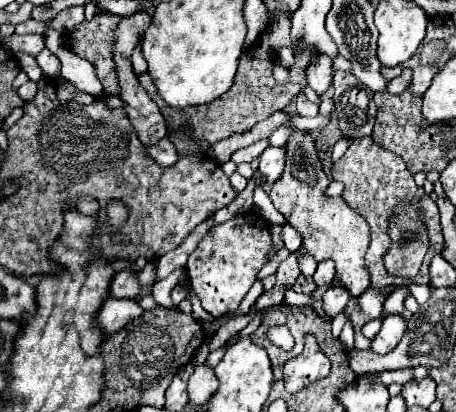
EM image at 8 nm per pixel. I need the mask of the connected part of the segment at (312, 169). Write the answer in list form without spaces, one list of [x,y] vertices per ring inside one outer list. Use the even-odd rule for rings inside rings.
[[[295,129],[291,133],[289,141],[285,143],[285,149],[287,149],[285,171],[279,177],[279,181],[273,183],[269,195],[271,195],[273,205],[279,211],[281,211],[281,207],[291,207],[291,211],[285,213],[283,217],[287,219],[287,223],[291,227],[295,227],[299,231],[299,235],[303,237],[303,243],[295,253],[291,253],[279,265],[279,269],[275,273],[277,283],[275,283],[273,291],[267,291],[261,297],[257,297],[255,307],[265,309],[269,305],[277,305],[277,303],[283,301],[283,293],[299,277],[299,257],[303,257],[303,255],[311,255],[317,261],[333,259],[335,265],[337,265],[337,277],[343,281],[347,291],[351,295],[361,295],[369,287],[369,275],[363,269],[363,255],[365,255],[365,251],[369,247],[369,241],[371,241],[371,231],[369,231],[367,221],[359,213],[351,211],[341,197],[327,197],[325,195],[329,179],[323,173],[321,161],[317,157],[315,139],[307,131]]]

